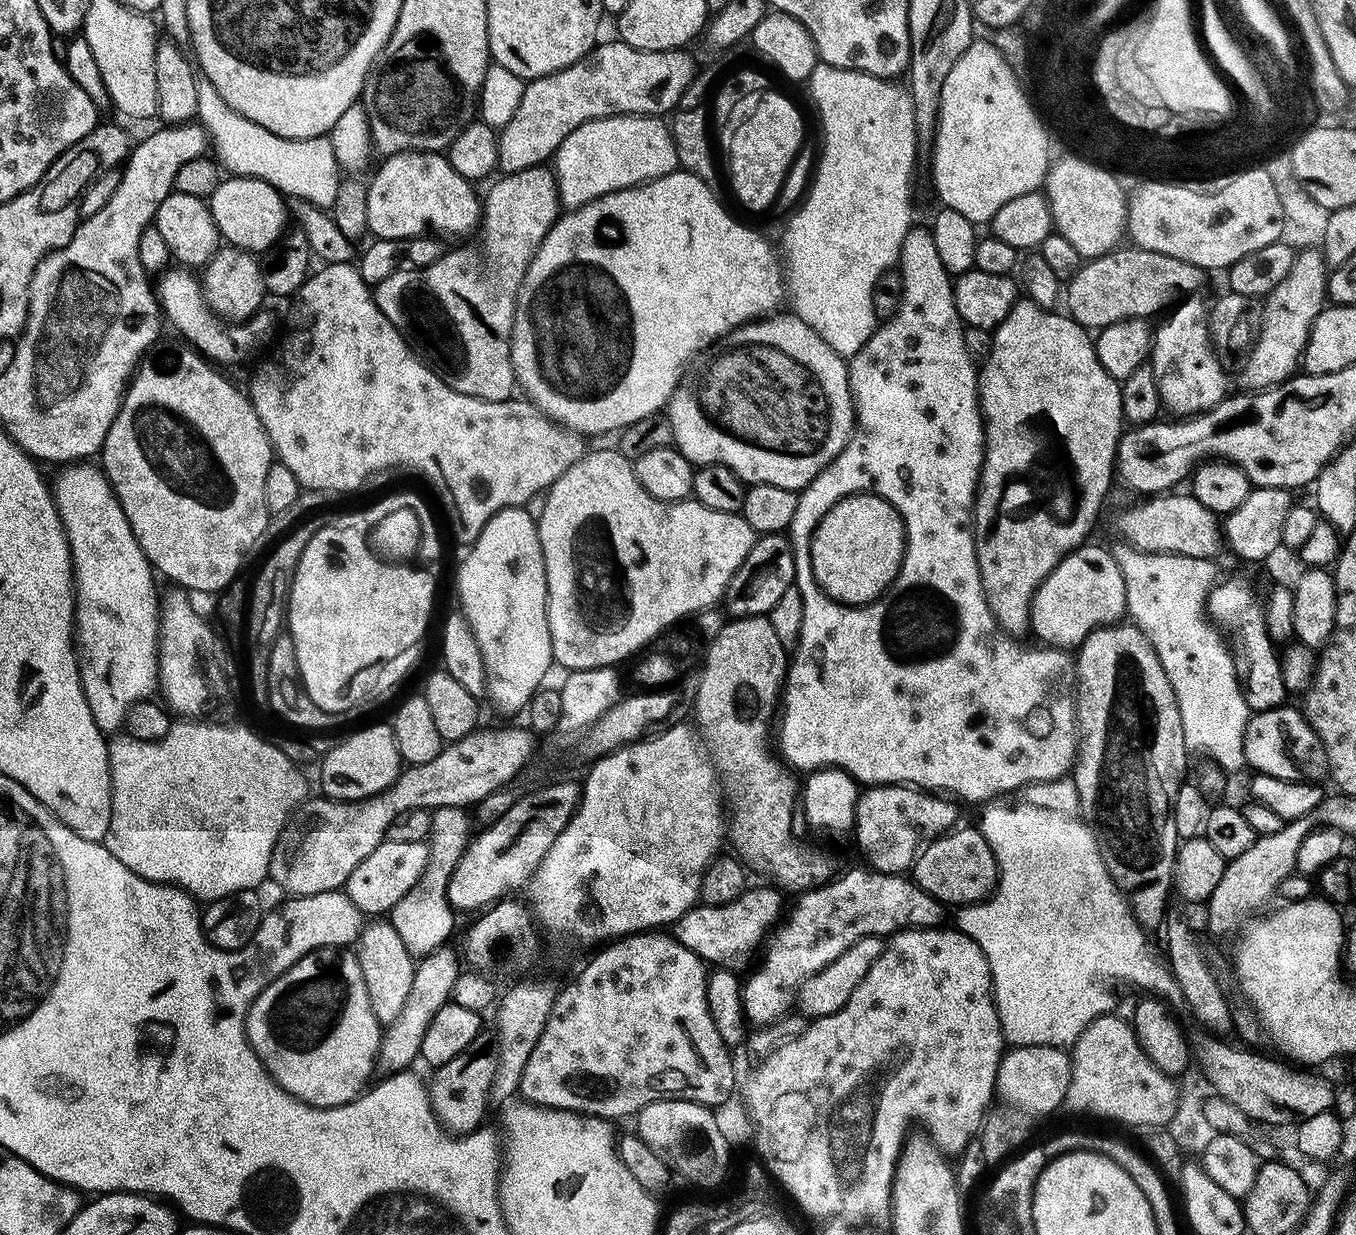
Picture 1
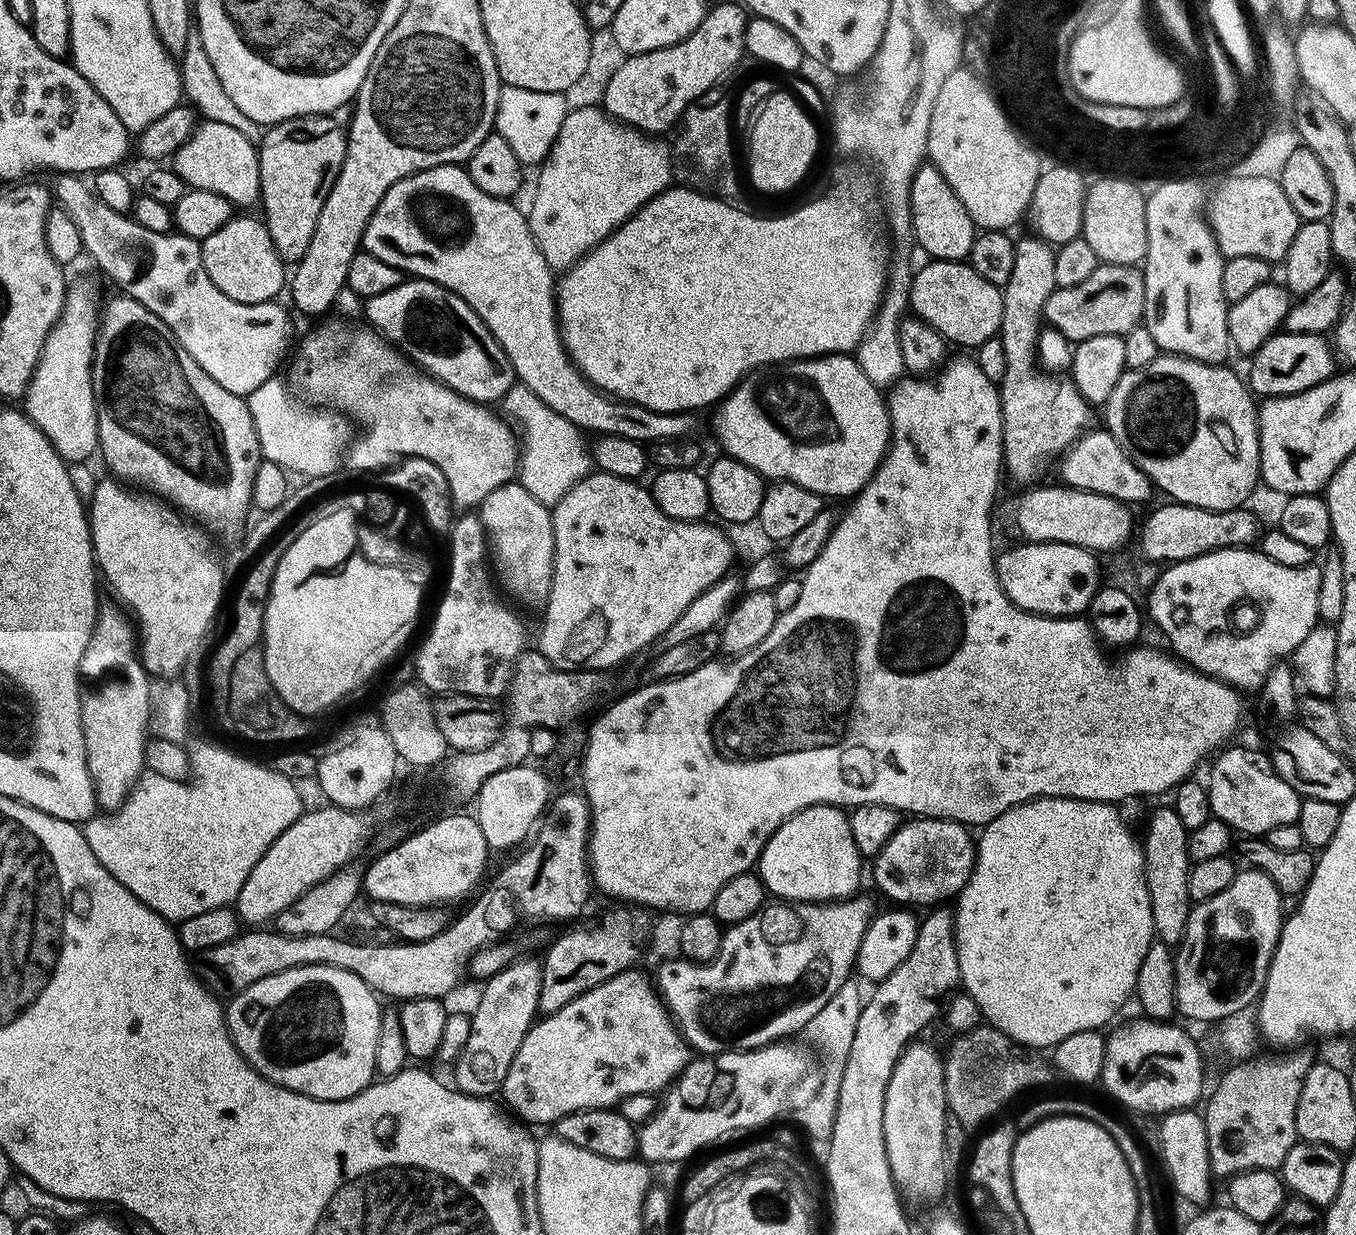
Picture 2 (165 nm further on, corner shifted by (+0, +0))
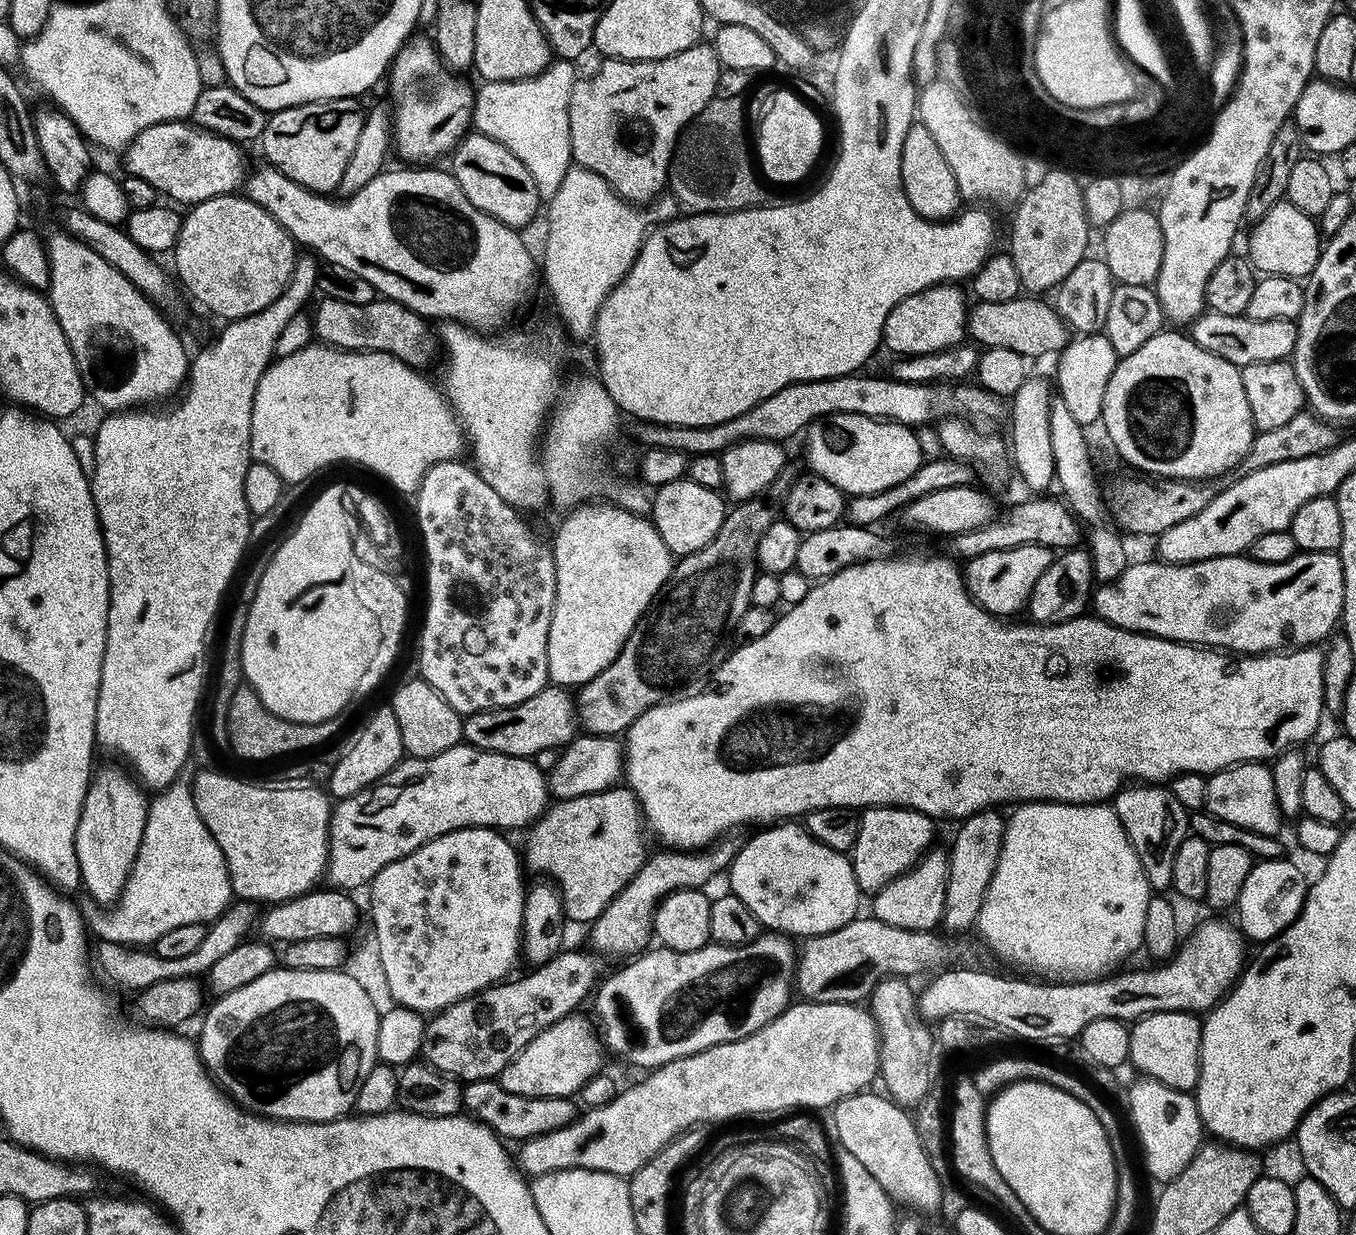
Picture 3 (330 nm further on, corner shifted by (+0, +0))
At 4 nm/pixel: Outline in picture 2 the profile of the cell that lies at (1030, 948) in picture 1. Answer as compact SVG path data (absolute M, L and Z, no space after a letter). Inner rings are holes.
M1039 796L1037 800L1028 800L1024 804L1014 806L1010 810L1006 810L1002 814L998 814L998 818L994 818L990 823L983 825L981 836L978 836L976 844L976 865L972 867L972 876L968 879L968 884L955 897L954 903L954 923L956 925L956 953L958 954L958 966L960 967L960 984L963 991L972 997L972 1001L980 1008L980 1015L992 1027L1002 1030L1002 1034L1006 1034L1014 1042L1026 1045L1027 1048L1039 1048L1041 1050L1051 1050L1057 1044L1062 1043L1066 1038L1070 1038L1070 1034L1078 1034L1082 1030L1100 1030L1105 1026L1104 1023L1123 1006L1127 1000L1133 995L1136 987L1136 979L1138 978L1138 966L1142 966L1142 958L1146 958L1146 950L1150 950L1150 946L1154 942L1154 918L1150 910L1150 890L1146 886L1146 878L1144 877L1144 853L1141 845L1132 841L1132 836L1128 833L1128 828L1124 825L1119 814L1115 812L1111 803L1103 800L1071 800L1065 796Z

